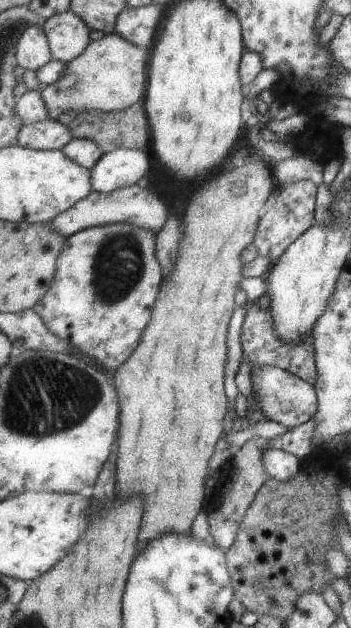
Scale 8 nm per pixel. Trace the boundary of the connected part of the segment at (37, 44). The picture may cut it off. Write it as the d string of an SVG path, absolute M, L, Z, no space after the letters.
M30 26L21 37L17 51L19 65L37 72L53 60L50 42L45 28Z

